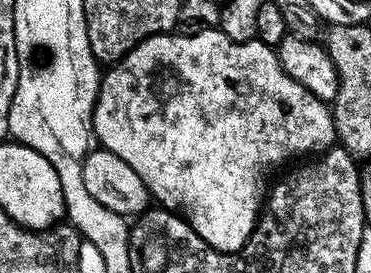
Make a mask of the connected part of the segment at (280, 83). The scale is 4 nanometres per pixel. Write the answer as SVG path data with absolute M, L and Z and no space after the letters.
M219 28L202 30L193 36L181 36L179 34L161 34L146 38L134 50L130 50L117 64L111 65L101 75L100 89L96 95L96 105L92 107L92 122L90 125L94 136L97 136L99 147L106 149L110 154L118 154L138 178L148 188L148 195L157 205L171 210L184 217L192 228L211 248L217 248L220 252L237 252L237 250L252 239L252 232L256 228L256 222L260 218L262 205L266 200L266 193L270 188L268 175L279 164L292 160L295 156L304 156L307 152L323 154L337 143L336 123L332 117L331 107L325 101L319 100L306 86L294 82L286 70L282 70L279 55L274 51L273 45L264 44L260 40L247 40L239 44L226 34L222 34Z

